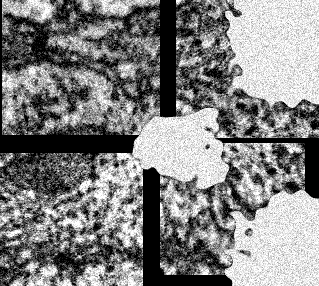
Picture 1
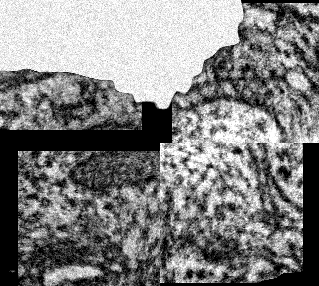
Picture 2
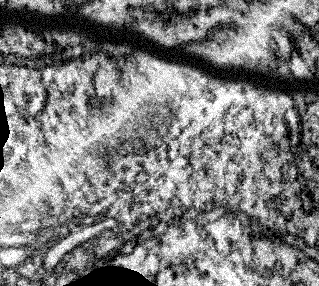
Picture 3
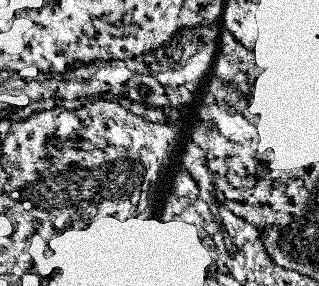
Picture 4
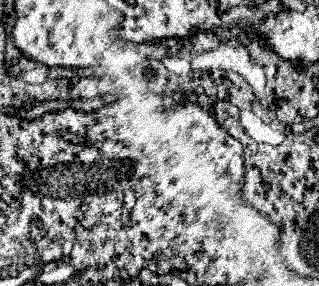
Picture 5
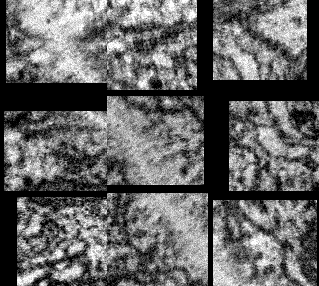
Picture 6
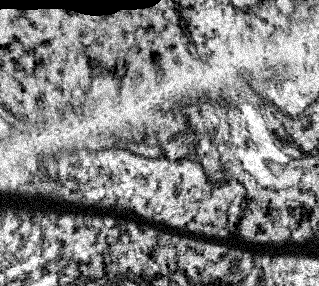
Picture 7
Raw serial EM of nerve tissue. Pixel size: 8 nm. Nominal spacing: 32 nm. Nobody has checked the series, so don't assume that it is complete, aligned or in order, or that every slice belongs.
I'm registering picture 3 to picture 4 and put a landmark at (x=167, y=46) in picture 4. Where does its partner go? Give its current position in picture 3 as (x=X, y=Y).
(x=209, y=46)

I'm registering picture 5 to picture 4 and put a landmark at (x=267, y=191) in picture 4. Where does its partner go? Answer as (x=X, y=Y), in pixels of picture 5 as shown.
(x=290, y=181)

